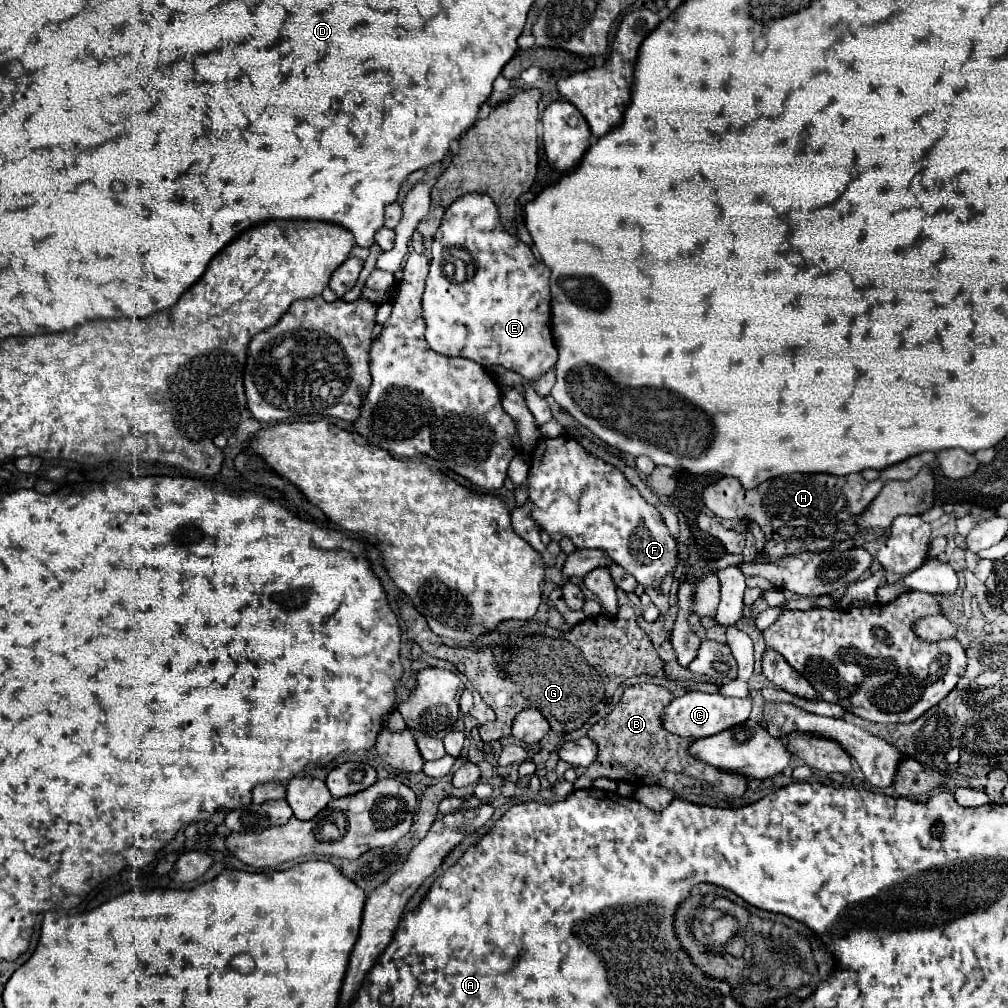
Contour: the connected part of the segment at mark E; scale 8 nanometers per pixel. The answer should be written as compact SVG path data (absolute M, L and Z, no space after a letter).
M468 193L456 199L444 213L442 225L432 247L430 273L422 295L426 341L448 357L466 357L484 367L502 365L516 371L528 381L538 381L558 359L554 337L550 331L550 271L534 257L530 247L518 237L506 233L500 223L498 209L492 197Z

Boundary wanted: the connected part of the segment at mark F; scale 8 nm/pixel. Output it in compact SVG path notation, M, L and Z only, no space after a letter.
M560 435L556 439L542 437L538 441L530 461L528 493L530 501L534 503L532 517L542 529L548 531L554 541L560 541L564 535L568 535L578 549L604 549L614 559L614 563L622 565L644 587L658 589L662 585L662 579L670 575L678 565L678 543L670 535L660 511L642 499L638 489L630 485L622 471L588 453L576 439L568 435Z

